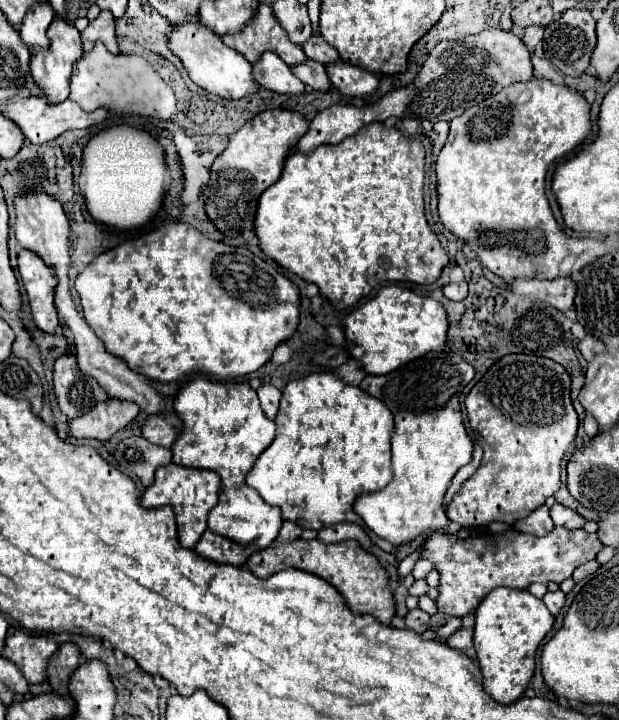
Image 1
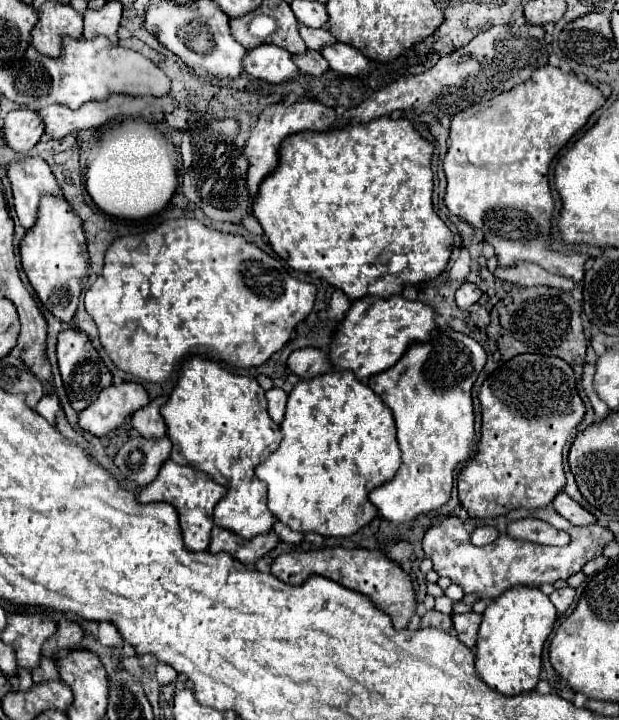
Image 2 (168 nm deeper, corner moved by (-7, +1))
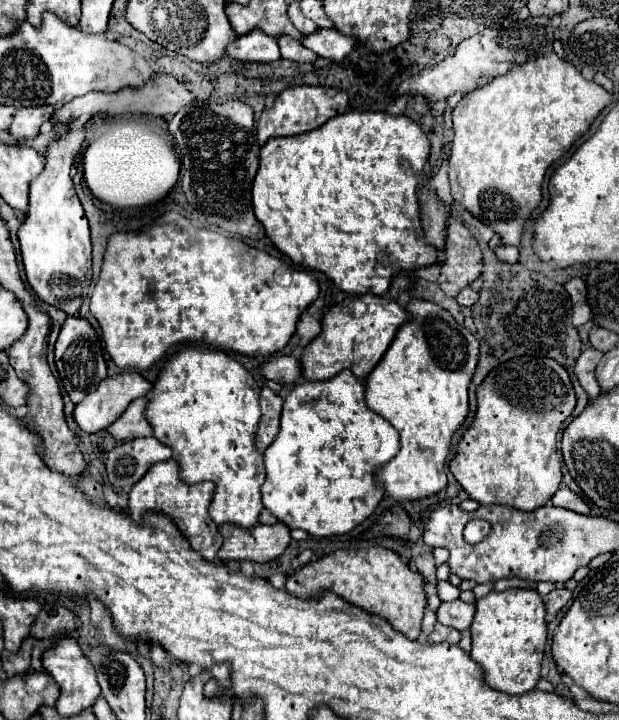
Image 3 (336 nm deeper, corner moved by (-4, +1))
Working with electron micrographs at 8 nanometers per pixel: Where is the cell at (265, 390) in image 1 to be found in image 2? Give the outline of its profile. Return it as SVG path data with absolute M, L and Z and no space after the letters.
M272 387L270 391L266 391L266 399L268 399L268 413L272 417L274 423L280 423L284 419L284 411L286 411L286 401L288 395L284 389Z

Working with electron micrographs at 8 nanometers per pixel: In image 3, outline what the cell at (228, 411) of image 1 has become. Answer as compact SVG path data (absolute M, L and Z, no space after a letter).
M189 345L189 347L181 347L177 349L163 365L153 389L147 393L147 411L145 411L145 417L153 429L153 437L159 439L163 445L171 447L173 451L173 459L179 463L179 477L181 481L185 483L199 483L199 481L211 481L215 483L215 495L213 495L213 501L211 501L211 519L217 521L217 525L223 525L223 523L235 523L239 527L245 527L245 529L251 529L255 523L257 523L257 517L263 509L263 503L261 503L261 485L265 481L265 467L263 467L263 453L257 451L255 447L255 431L257 431L257 425L259 425L259 419L261 419L261 411L259 411L259 383L253 379L253 375L241 365L237 363L233 357L229 357L227 353L223 353L221 349L213 349L213 347L199 347L199 345Z

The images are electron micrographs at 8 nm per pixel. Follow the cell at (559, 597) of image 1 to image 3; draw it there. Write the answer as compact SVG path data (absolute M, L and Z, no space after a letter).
M565 587L553 589L549 595L543 597L545 607L547 607L547 613L551 613L551 615L555 615L559 609L563 609L569 599L571 599L571 591L567 591Z

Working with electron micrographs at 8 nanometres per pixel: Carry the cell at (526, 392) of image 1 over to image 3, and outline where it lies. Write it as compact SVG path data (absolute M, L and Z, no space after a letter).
M515 357L495 367L477 387L477 413L471 427L457 443L457 453L449 463L453 477L481 505L497 503L521 511L539 509L561 485L561 459L557 453L557 431L573 413L575 391L565 367L543 357Z

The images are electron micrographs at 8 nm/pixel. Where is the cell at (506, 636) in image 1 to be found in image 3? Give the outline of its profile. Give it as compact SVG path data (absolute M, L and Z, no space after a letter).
M535 589L491 591L475 601L475 617L471 623L471 659L485 671L485 681L497 691L523 695L535 689L541 679L541 661L547 643L545 605Z

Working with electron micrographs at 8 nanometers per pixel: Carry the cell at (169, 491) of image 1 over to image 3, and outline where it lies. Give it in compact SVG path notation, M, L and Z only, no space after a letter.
M173 459L155 463L139 483L133 485L131 493L129 493L129 515L133 517L133 521L141 521L143 523L143 515L151 513L151 511L159 511L163 515L167 515L177 529L183 533L183 537L191 543L191 547L203 555L205 561L213 561L223 537L219 533L219 525L209 517L207 509L213 497L215 485L211 481L201 481L201 483L193 483L187 485L179 479L179 465Z

